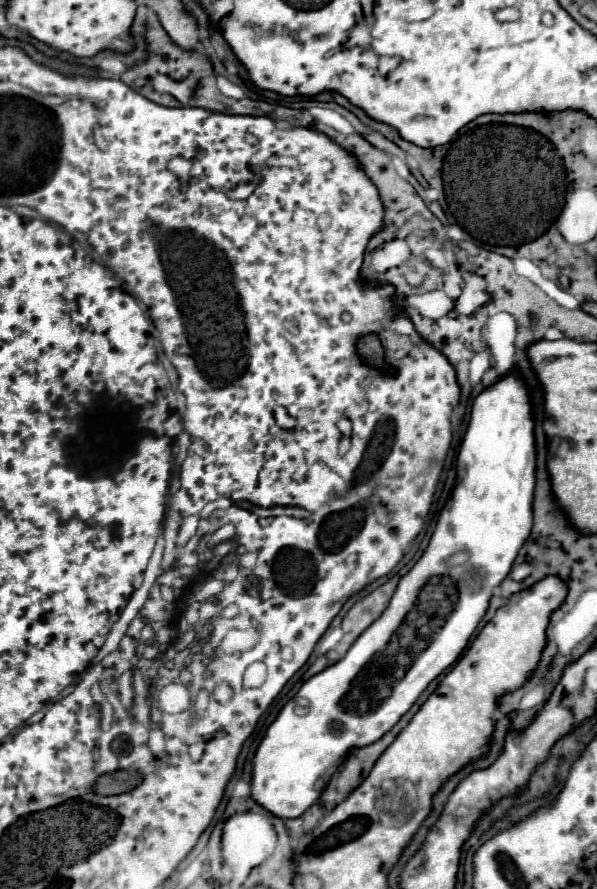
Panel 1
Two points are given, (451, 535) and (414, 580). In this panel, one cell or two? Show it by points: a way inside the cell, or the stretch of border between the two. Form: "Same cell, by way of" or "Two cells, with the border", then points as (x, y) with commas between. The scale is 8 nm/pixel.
Same cell, by way of (436, 552)

